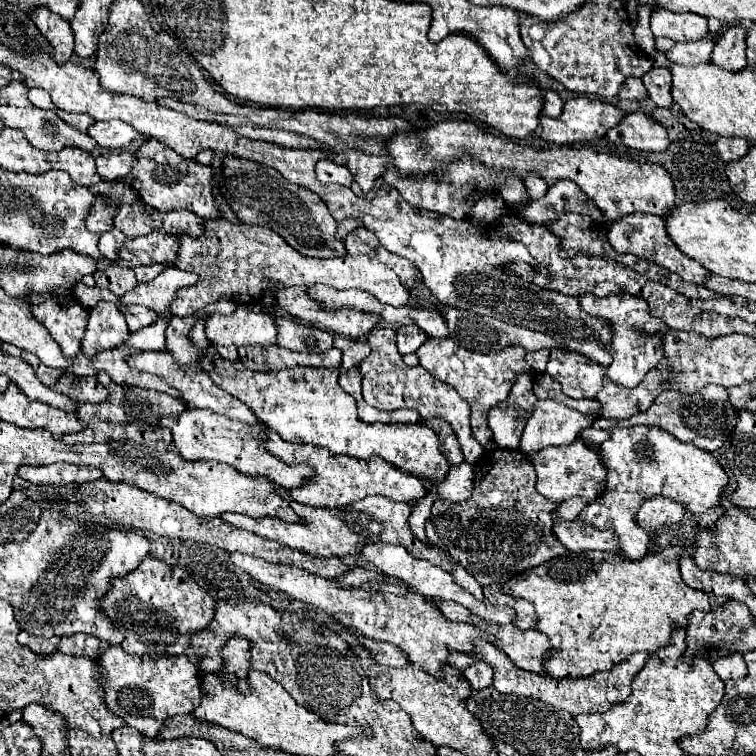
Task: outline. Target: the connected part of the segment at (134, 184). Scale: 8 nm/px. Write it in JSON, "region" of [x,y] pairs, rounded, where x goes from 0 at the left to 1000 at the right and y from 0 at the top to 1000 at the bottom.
{"region":[[[194,184],[181,200],[181,218],[171,226],[165,239],[173,250],[200,274],[208,279],[226,279],[226,276],[250,276],[266,290],[290,290],[287,274],[279,258],[279,239],[282,224],[276,218],[263,218],[255,210],[245,210],[234,205],[229,197],[221,197],[208,184]]]}

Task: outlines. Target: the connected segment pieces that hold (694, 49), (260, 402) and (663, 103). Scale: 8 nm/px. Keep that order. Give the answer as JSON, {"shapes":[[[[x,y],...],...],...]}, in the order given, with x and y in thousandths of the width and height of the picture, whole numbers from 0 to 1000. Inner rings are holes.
{"shapes":[[[[927,52],[919,57],[893,57],[880,75],[885,83],[901,83],[901,86],[927,86],[930,81],[940,81],[943,67],[943,52]]],[[[276,456],[274,470],[266,472],[266,488],[276,493],[282,507],[324,536],[335,541],[335,546],[361,570],[372,575],[374,583],[382,586],[406,586],[414,591],[433,591],[438,599],[464,602],[472,607],[488,607],[501,602],[520,618],[533,626],[570,634],[583,639],[597,615],[589,602],[581,597],[578,573],[560,560],[541,562],[485,562],[472,552],[470,528],[451,515],[446,507],[451,485],[388,485],[356,493],[329,491],[321,480],[306,480],[287,470],[287,464]]],[[[864,89],[858,97],[853,97],[851,110],[858,120],[858,128],[872,139],[872,142],[890,142],[890,128],[888,128],[888,97],[882,89]]]]}

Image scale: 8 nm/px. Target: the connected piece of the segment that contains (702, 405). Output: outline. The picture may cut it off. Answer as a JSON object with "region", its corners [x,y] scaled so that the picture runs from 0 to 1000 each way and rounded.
{"region":[[[933,509],[927,517],[914,522],[903,522],[896,517],[877,517],[853,546],[835,552],[832,562],[869,562],[893,575],[898,583],[917,586],[943,599],[954,594],[962,583],[967,583],[967,573],[975,562],[975,544],[964,530],[962,515],[956,515],[954,509]]]}

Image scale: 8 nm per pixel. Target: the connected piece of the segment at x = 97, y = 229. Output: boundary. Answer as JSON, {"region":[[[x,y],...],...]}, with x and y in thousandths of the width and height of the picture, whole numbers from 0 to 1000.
{"region":[[[128,261],[128,266],[123,269],[123,276],[118,282],[118,287],[112,290],[115,303],[126,311],[134,311],[139,306],[144,306],[149,300],[149,284],[152,284],[152,274],[144,274],[136,269],[134,261]]]}

